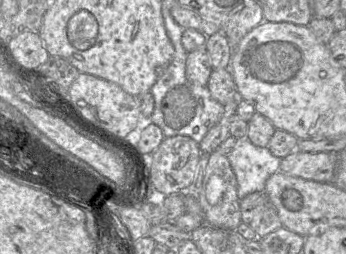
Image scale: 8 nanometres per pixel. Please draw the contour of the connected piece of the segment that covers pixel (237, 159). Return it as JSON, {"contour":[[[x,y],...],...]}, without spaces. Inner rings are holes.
{"contour":[[[237,138],[228,160],[237,181],[238,198],[265,189],[267,179],[279,170],[281,158],[274,156],[268,147],[259,147],[248,138]]]}

